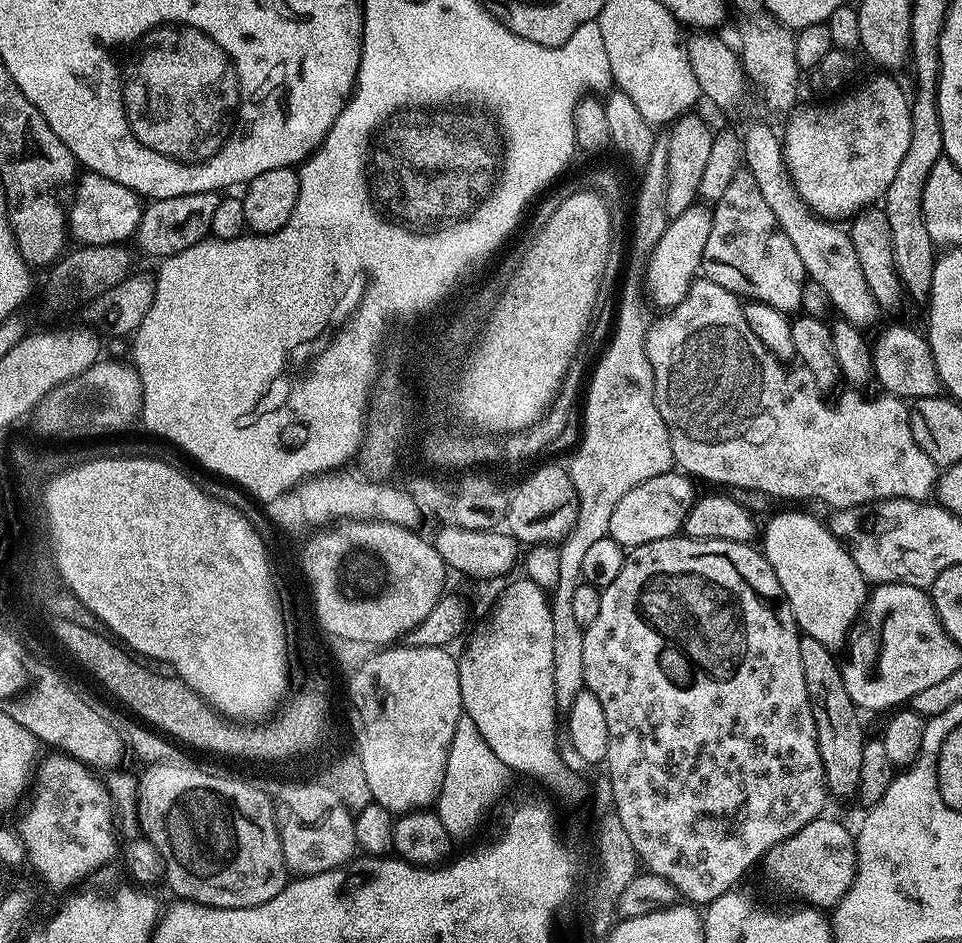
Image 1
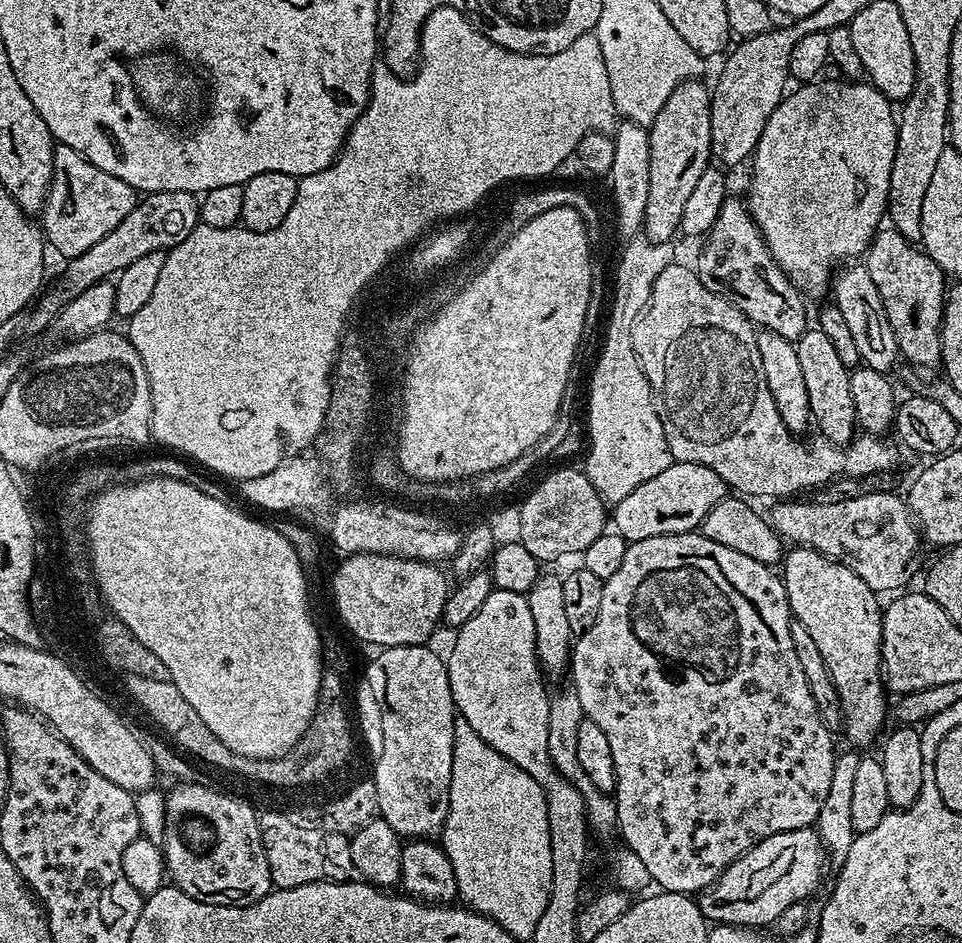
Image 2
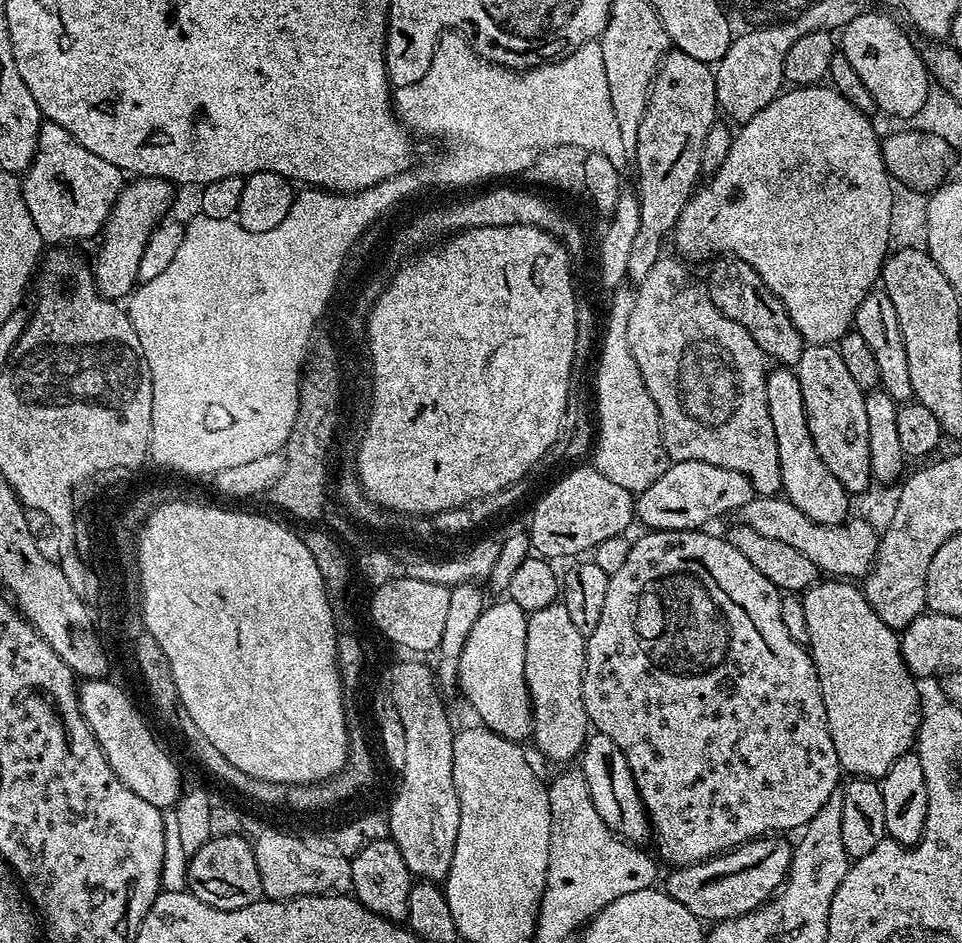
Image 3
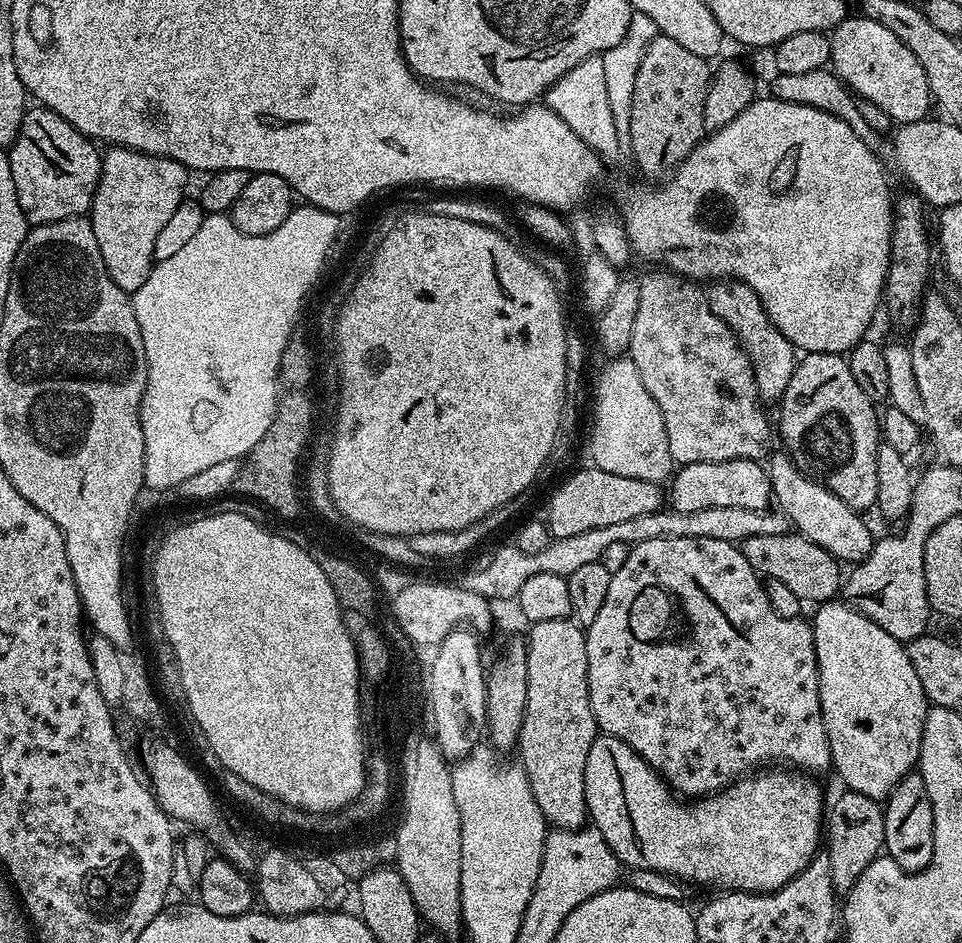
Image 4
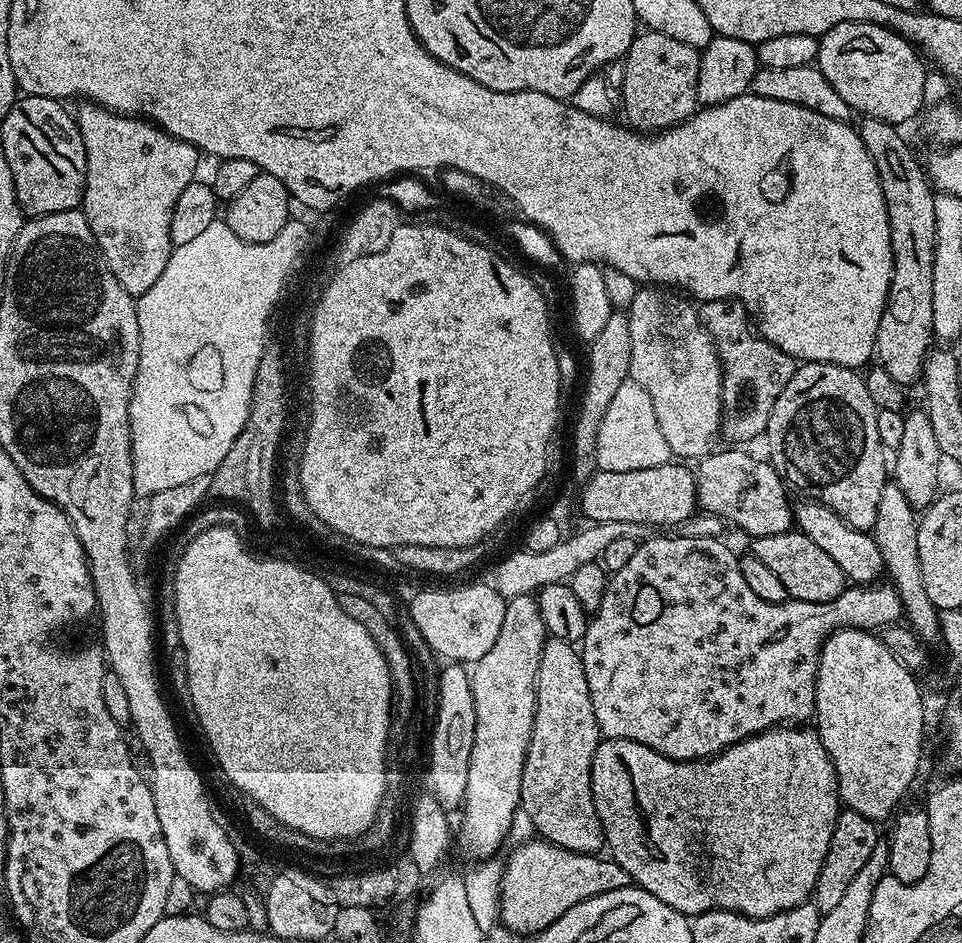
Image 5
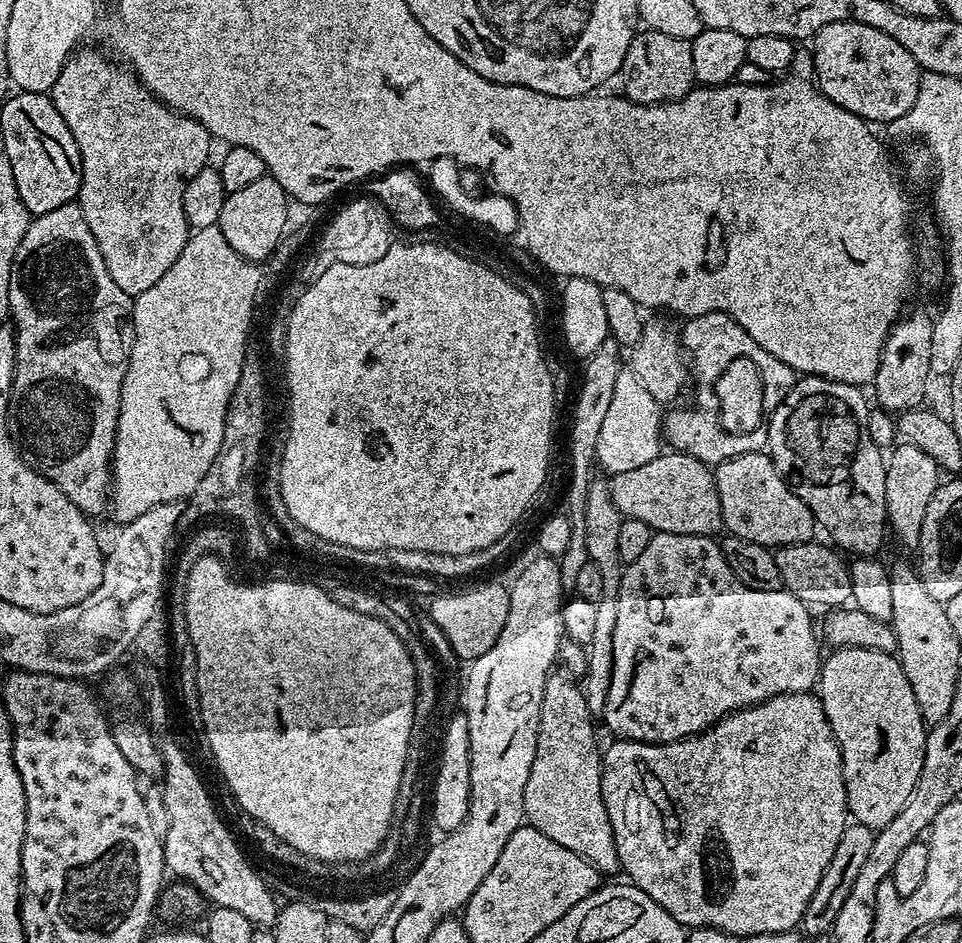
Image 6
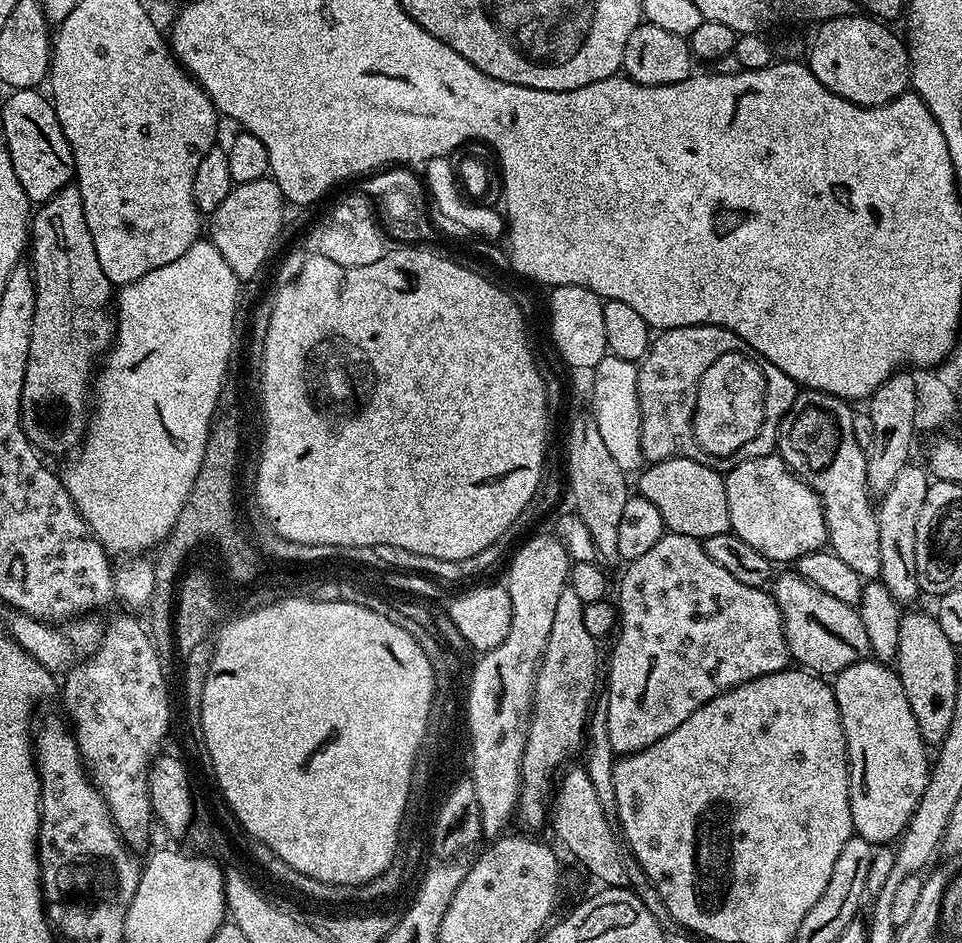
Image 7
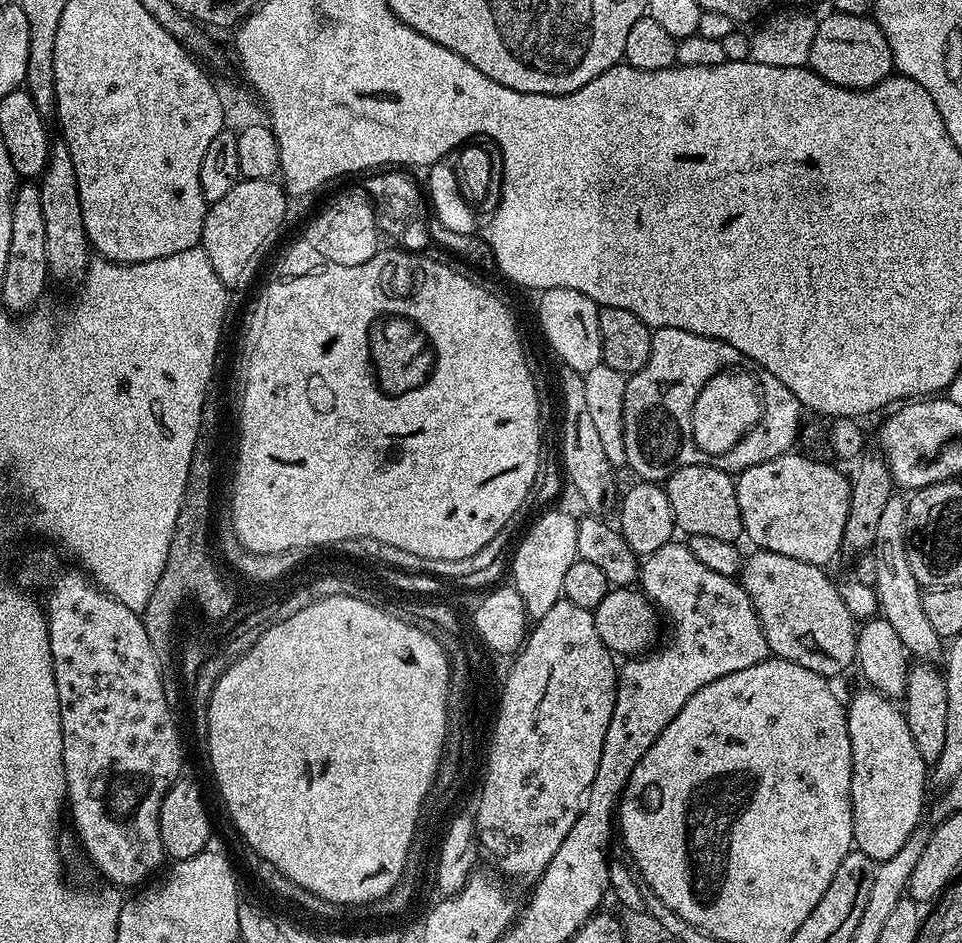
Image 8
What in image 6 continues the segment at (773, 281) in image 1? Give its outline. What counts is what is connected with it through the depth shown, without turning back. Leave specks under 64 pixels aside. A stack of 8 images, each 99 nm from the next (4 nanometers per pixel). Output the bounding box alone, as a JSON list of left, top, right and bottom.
[662,312,798,466]

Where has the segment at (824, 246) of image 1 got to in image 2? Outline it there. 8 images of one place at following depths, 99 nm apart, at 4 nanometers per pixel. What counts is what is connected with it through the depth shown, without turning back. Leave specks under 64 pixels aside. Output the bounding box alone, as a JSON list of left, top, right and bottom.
[830,262,901,374]

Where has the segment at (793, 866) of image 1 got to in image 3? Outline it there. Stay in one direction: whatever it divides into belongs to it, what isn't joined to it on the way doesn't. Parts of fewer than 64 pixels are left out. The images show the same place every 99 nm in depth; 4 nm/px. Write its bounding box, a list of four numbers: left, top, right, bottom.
[662,834,794,922]

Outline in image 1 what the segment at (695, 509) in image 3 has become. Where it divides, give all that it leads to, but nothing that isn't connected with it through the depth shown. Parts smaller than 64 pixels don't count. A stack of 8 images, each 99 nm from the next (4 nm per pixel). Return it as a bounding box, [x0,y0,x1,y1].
[608,470,698,550]

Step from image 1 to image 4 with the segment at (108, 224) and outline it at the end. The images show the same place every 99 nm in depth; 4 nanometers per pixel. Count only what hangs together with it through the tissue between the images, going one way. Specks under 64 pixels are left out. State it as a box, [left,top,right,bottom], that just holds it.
[7,107,101,226]

